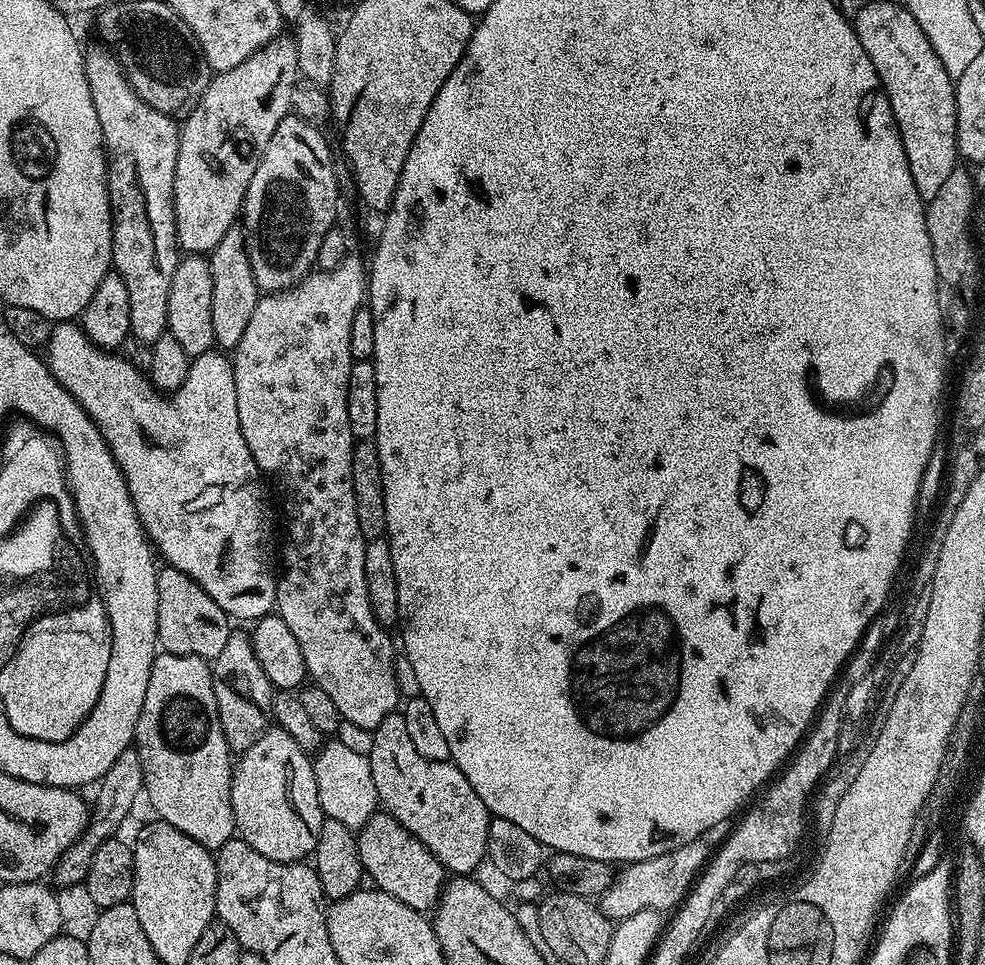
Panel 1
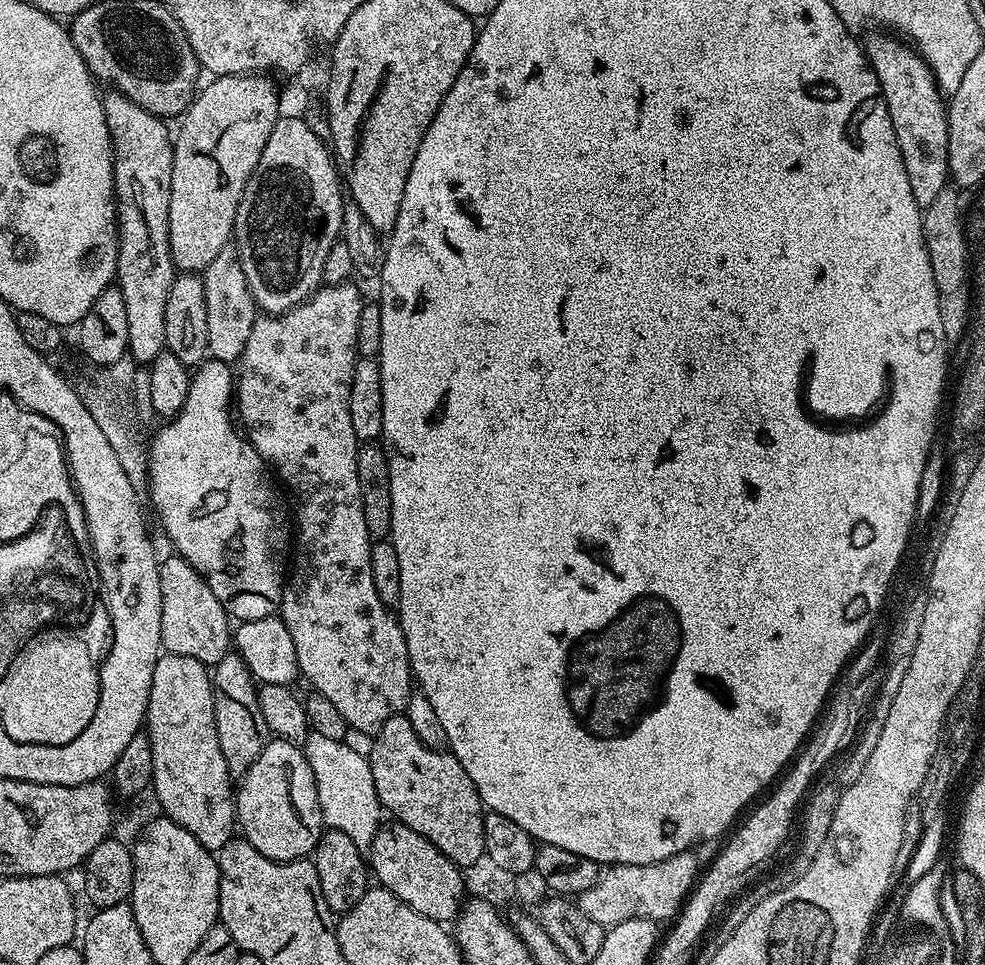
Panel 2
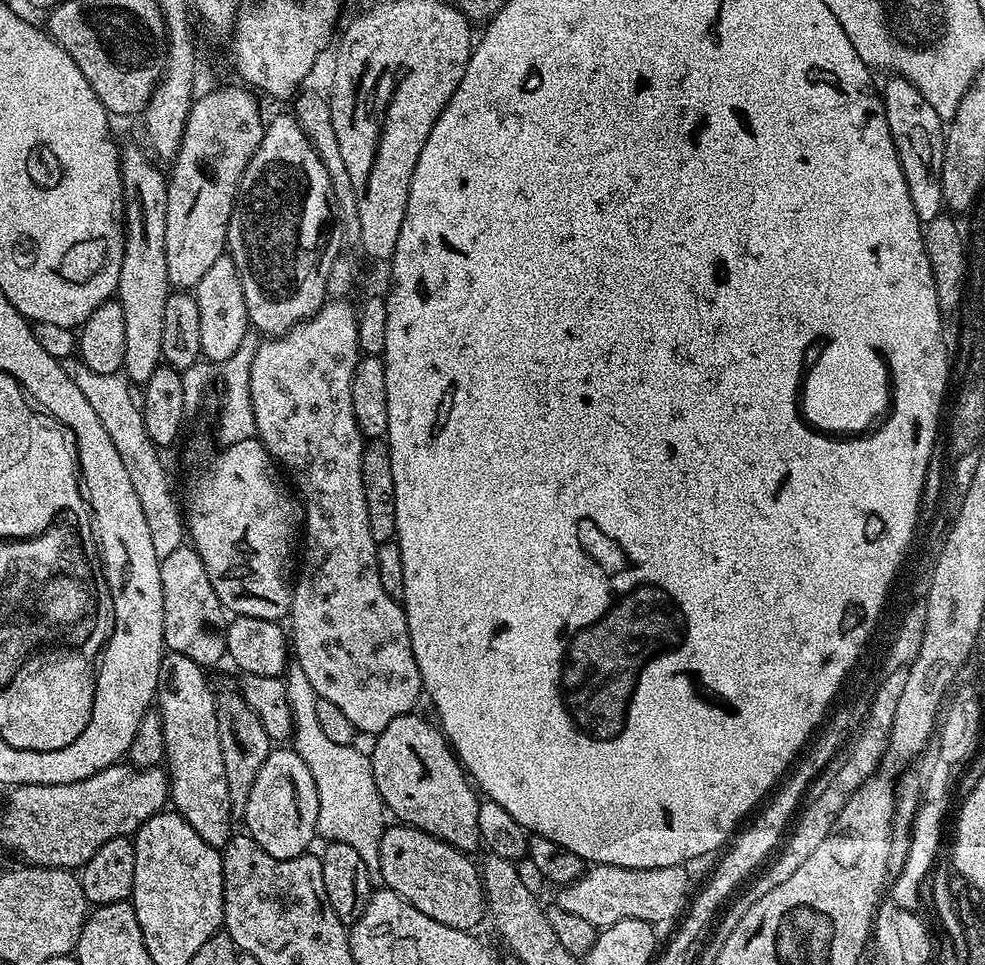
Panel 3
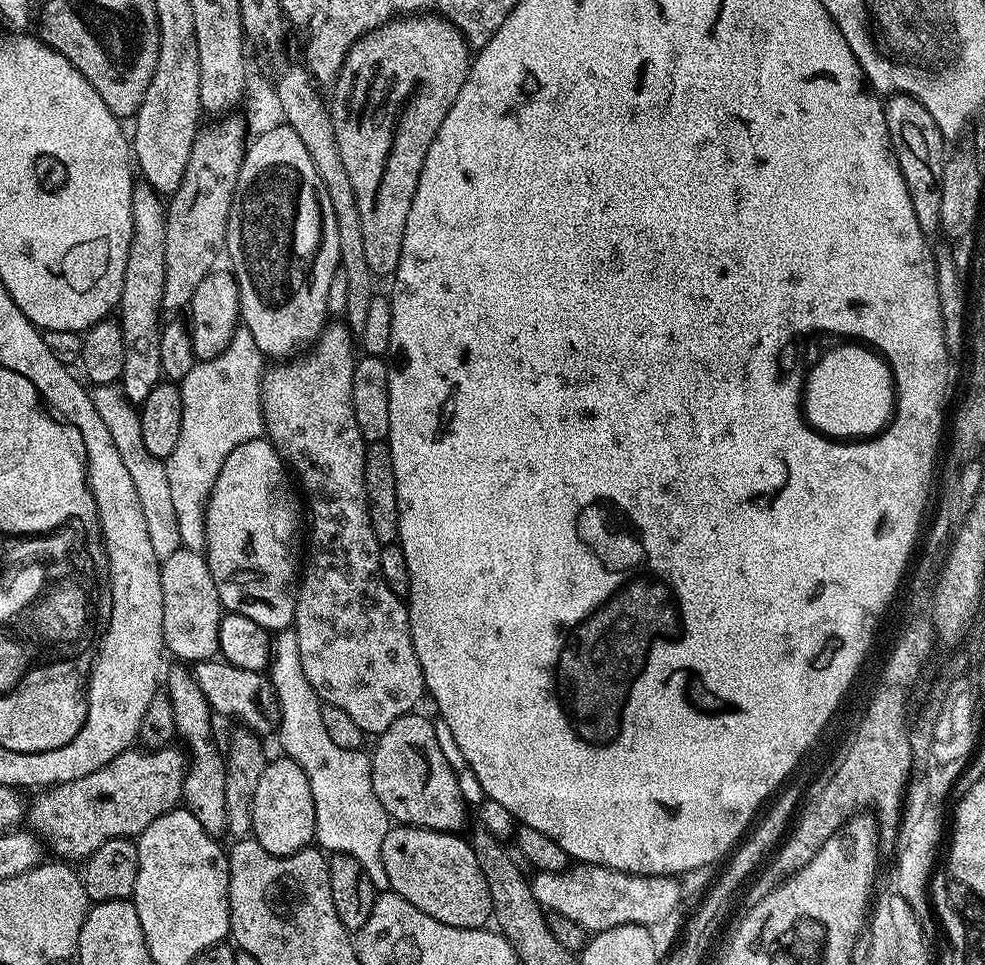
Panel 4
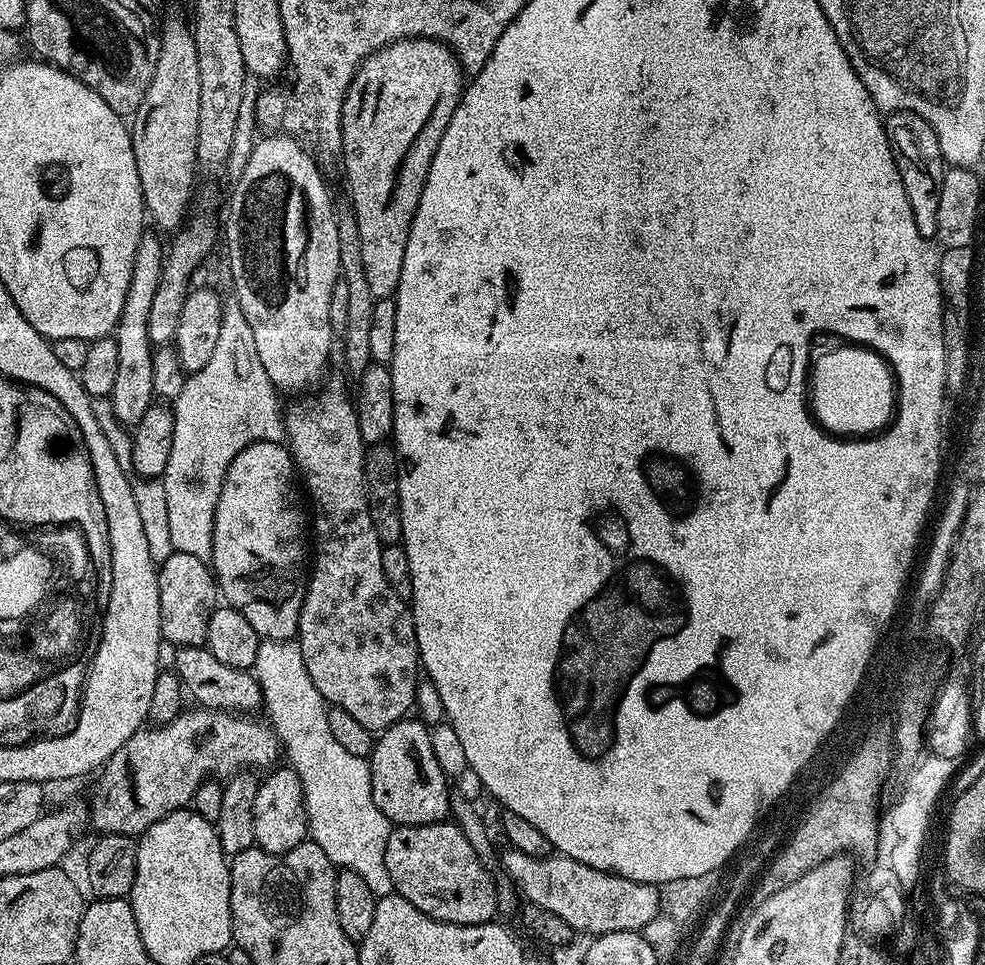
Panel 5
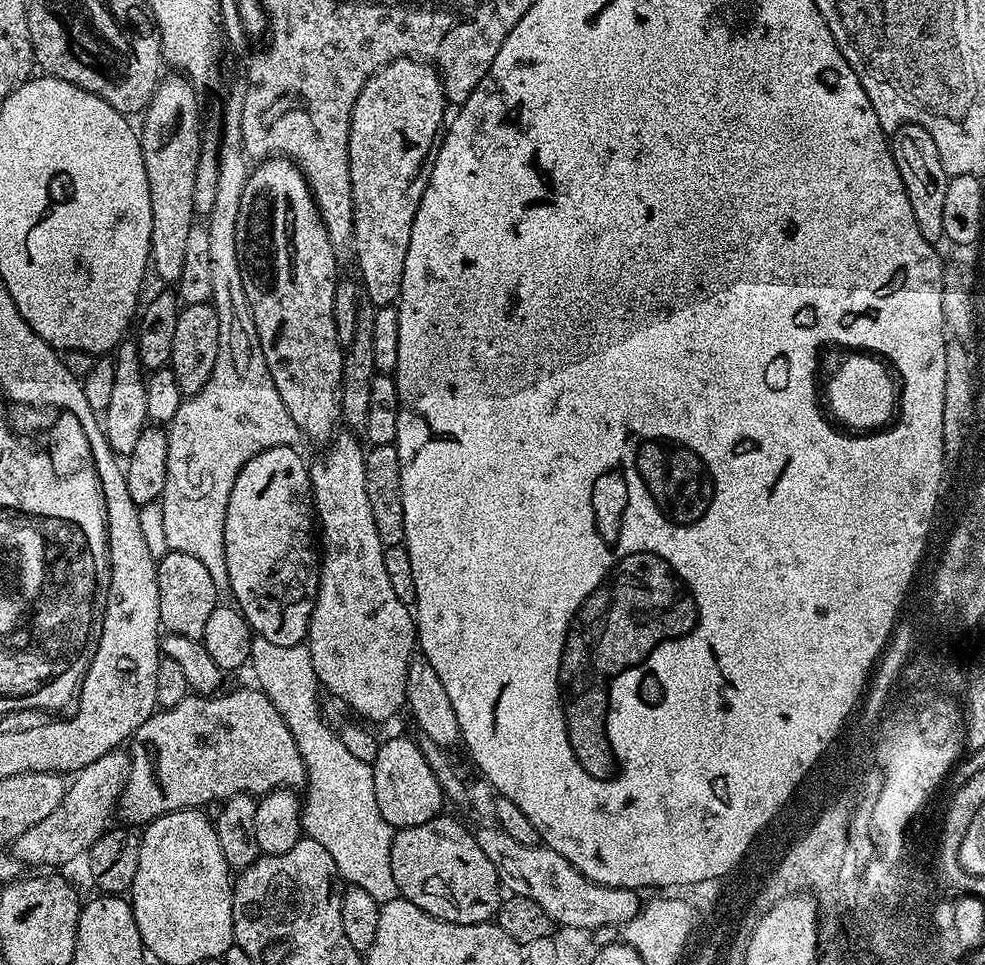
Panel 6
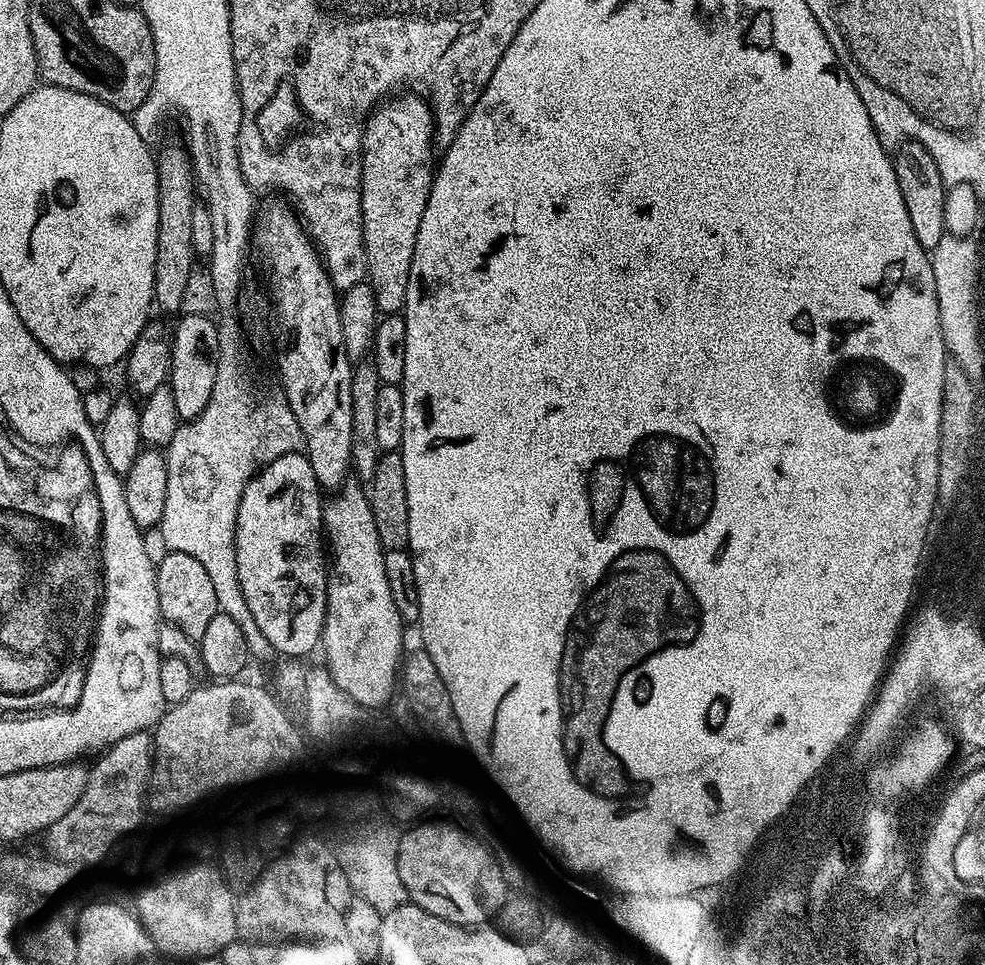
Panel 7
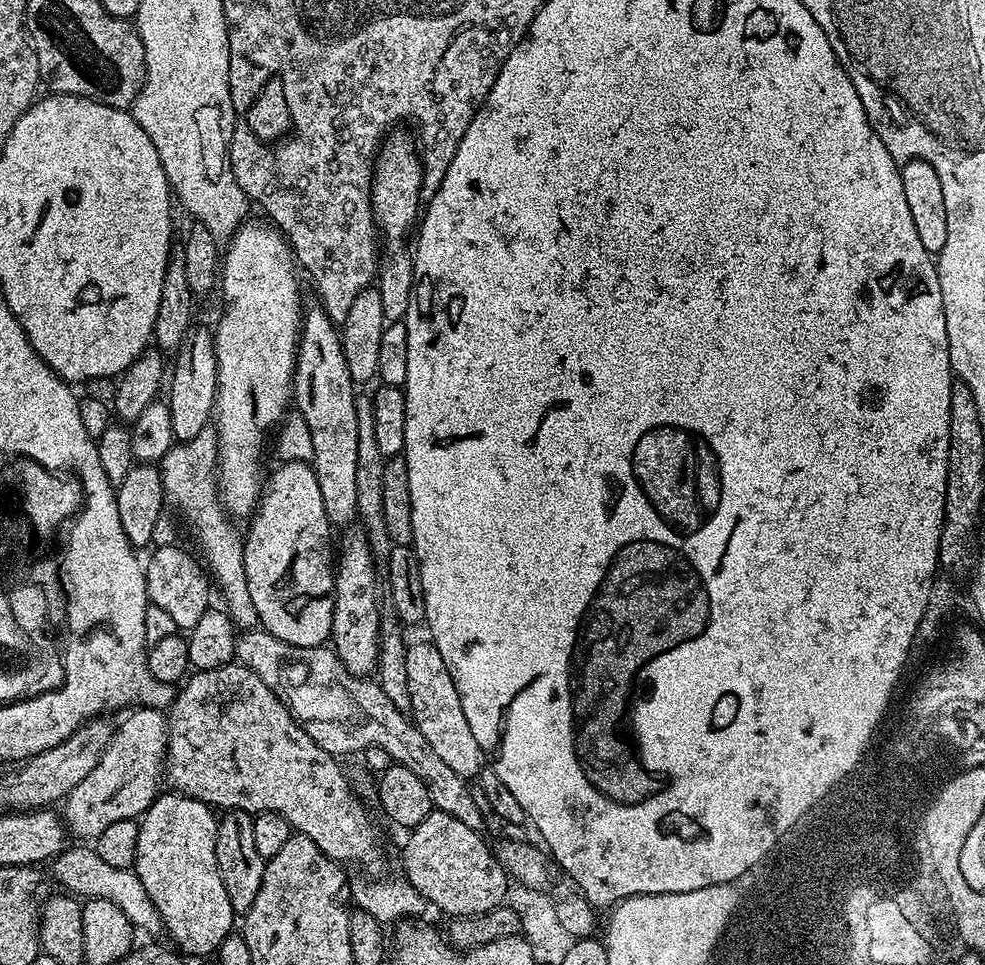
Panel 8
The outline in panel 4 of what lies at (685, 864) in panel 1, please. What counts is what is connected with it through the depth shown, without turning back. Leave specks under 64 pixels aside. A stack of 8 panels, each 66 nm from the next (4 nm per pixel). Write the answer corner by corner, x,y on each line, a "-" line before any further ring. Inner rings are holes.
573,863
563,872
539,872
531,877
532,893
540,907
578,922
585,933
605,932
614,926
647,924
657,926
676,912
680,904
680,883
675,876
639,876
619,872
601,864

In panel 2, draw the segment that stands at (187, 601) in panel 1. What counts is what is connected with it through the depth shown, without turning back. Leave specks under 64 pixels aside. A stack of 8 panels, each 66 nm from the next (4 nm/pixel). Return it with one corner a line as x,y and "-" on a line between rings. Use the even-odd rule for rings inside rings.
173,555
162,562
160,565
160,585
162,586
162,630
160,631
160,642
165,653
173,652
174,654
182,654
186,658
198,658
198,662
209,666
215,666
223,656
229,655
230,652
230,617
224,611
222,602
218,602
218,598
214,598
214,590
210,590
210,586
202,578
202,574
190,562
186,562
184,557

